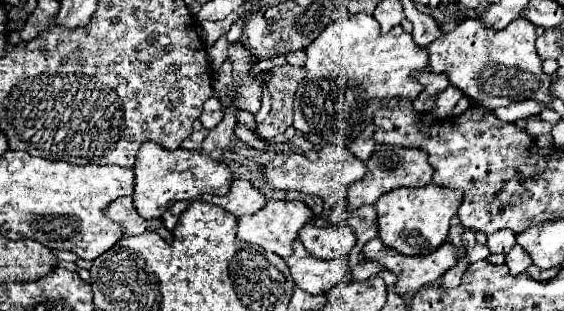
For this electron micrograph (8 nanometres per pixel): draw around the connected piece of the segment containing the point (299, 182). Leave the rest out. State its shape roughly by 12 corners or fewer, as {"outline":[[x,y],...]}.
{"outline":[[348,147],[318,161],[282,151],[264,171],[274,189],[320,197],[324,213],[360,181],[366,163]]}

